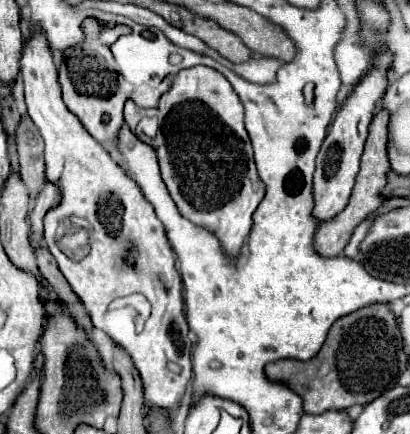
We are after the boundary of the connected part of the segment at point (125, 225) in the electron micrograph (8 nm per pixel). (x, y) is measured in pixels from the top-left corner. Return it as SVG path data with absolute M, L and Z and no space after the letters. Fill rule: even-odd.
M36 33L36 37L32 35L32 39L24 45L24 51L22 51L22 59L20 59L20 63L22 63L22 79L24 79L24 93L26 93L26 105L28 105L28 115L30 115L30 119L34 121L34 125L38 127L38 131L40 131L40 135L42 135L42 139L44 139L44 143L46 143L46 149L44 149L44 157L46 157L46 177L48 177L48 181L50 183L56 183L56 187L58 187L58 191L60 191L60 201L58 201L58 205L54 205L48 213L46 213L46 217L44 217L44 241L46 241L46 245L48 245L48 249L50 249L50 253L54 255L54 259L58 261L58 269L62 271L62 275L66 277L66 281L70 283L70 287L72 287L72 291L78 295L78 299L84 303L84 309L86 309L86 313L90 315L90 319L92 319L92 323L94 323L94 327L96 329L102 329L116 345L120 345L128 355L130 355L130 359L132 359L132 363L134 363L134 367L138 369L138 373L140 373L140 379L142 379L142 387L144 387L144 405L146 405L146 413L150 411L150 409L166 409L168 413L172 413L174 409L178 409L178 405L180 405L180 401L182 401L182 397L184 397L184 391L186 391L186 385L188 385L188 381L190 381L190 377L192 377L192 341L190 341L190 337L188 337L188 321L186 321L186 317L184 317L184 299L182 299L182 277L180 277L180 273L176 271L176 255L174 255L174 251L172 251L172 243L168 241L168 237L166 237L166 229L164 229L164 225L162 225L162 221L156 217L156 213L154 213L154 209L152 209L152 205L146 201L146 197L142 195L142 191L140 191L140 187L138 187L138 183L136 181L132 181L128 175L126 175L126 171L112 159L112 155L94 139L94 137L90 137L90 133L82 127L82 123L80 123L80 119L76 119L76 115L72 115L70 111L68 111L68 107L64 105L64 101L62 101L62 95L60 95L60 83L58 83L58 71L56 71L56 67L54 67L54 59L52 59L52 53L48 51L48 43L44 41L44 35L40 35L40 33ZM68 215L78 215L78 217L86 217L90 223L92 223L92 233L90 233L90 237L88 237L88 231L84 229L84 231L78 231L76 235L72 235L68 241L70 243L76 243L76 245L82 245L82 243L86 243L86 239L90 239L90 251L88 251L88 255L80 261L80 263L74 263L74 261L70 261L60 249L58 249L58 245L56 245L56 241L54 241L54 235L52 235L52 229L56 229L58 227L58 221L60 219L64 219L64 217L68 217Z

